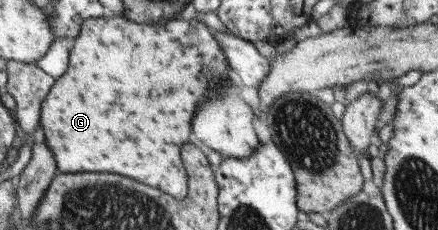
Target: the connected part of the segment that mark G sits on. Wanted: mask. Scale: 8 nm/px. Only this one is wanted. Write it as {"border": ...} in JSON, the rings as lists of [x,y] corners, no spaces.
{"border":[[[113,16],[110,18],[95,17],[85,19],[80,25],[80,31],[72,41],[69,50],[69,61],[67,61],[67,71],[54,79],[51,89],[43,97],[40,103],[38,123],[43,131],[45,142],[49,143],[57,169],[63,173],[75,173],[75,171],[105,171],[105,173],[119,173],[131,179],[137,179],[149,187],[161,189],[175,199],[183,199],[187,195],[188,177],[179,159],[179,149],[183,143],[187,143],[191,135],[191,119],[199,103],[205,99],[213,99],[219,95],[223,81],[229,79],[227,74],[227,58],[220,49],[218,42],[212,35],[213,31],[203,22],[194,18],[185,21],[179,18],[169,19],[163,24],[133,23],[123,16]]]}

